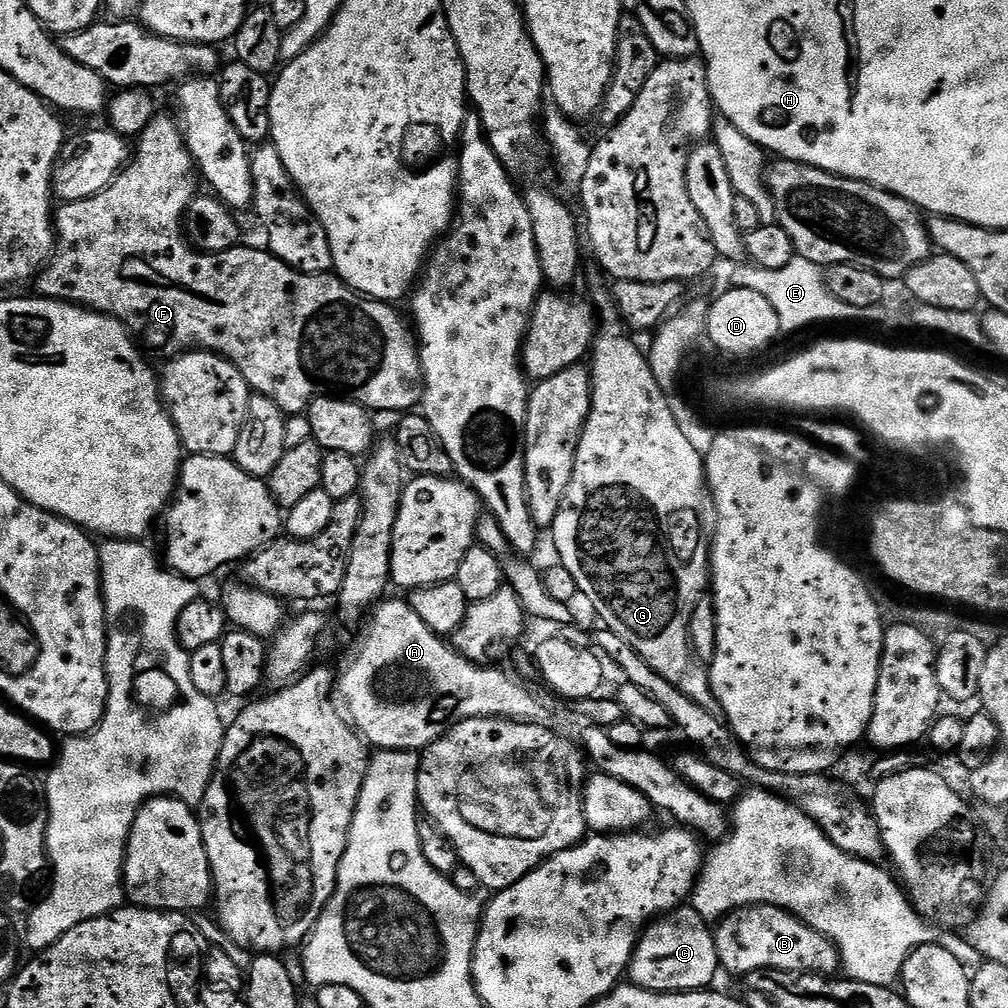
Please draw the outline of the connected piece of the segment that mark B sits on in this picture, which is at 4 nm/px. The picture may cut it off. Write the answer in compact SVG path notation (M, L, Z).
M749 904L746 908L736 908L718 921L714 928L716 949L720 967L726 973L733 972L740 978L747 977L754 970L782 970L783 972L815 972L832 974L841 967L840 958L831 942L818 930L806 926L797 916L791 916L786 910L769 904Z

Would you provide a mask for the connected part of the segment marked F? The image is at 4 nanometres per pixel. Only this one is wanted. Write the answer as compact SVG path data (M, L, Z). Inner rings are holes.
M157 115L141 130L135 143L137 144L134 144L134 151L131 153L128 163L98 194L94 194L90 198L82 198L78 202L61 203L55 209L56 246L47 265L40 269L34 280L34 285L36 284L37 290L40 291L37 293L41 297L50 300L66 300L73 304L79 304L82 308L90 308L93 312L101 312L103 316L113 316L149 353L151 353L150 351L161 352L164 358L171 358L180 355L181 352L193 350L217 352L239 370L242 378L248 383L249 389L255 395L270 398L270 402L274 402L286 414L307 413L308 405L313 400L329 394L339 394L341 397L361 404L363 408L367 408L373 413L398 412L397 414L404 414L419 405L420 398L424 395L424 377L420 366L418 340L406 320L406 325L404 325L403 318L392 309L395 307L391 303L360 295L335 274L315 276L294 270L263 247L260 249L237 246L225 252L202 252L193 248L185 233L183 222L184 213L188 211L190 202L198 195L198 189L196 189L198 173L190 150L184 141L184 136L180 132L180 125L171 115Z

